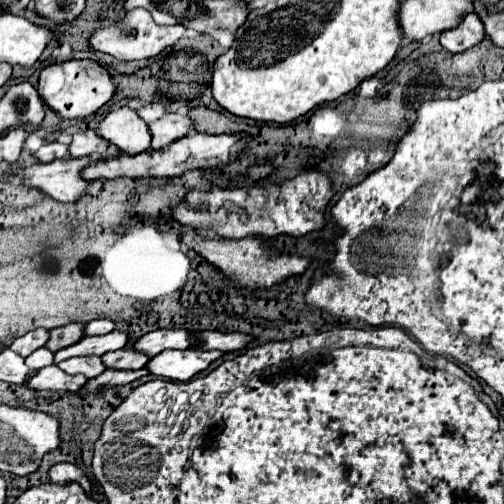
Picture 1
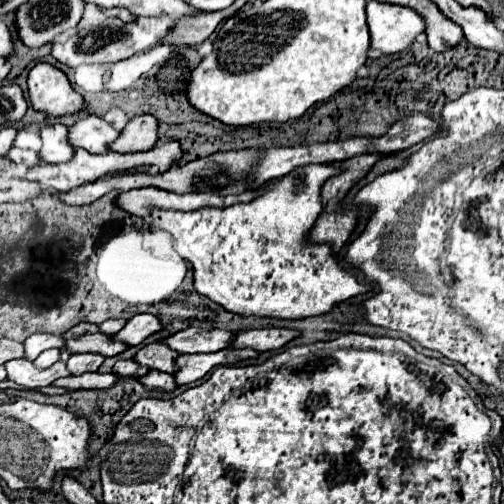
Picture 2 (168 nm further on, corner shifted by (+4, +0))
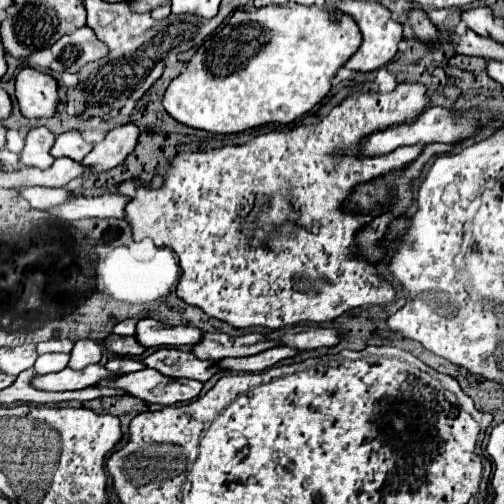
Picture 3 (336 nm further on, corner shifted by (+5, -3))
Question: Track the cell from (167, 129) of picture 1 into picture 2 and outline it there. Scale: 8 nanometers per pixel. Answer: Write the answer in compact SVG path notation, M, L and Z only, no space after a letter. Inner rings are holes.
M151 114L133 116L121 130L121 136L113 142L113 150L119 154L145 152L157 142L157 120Z

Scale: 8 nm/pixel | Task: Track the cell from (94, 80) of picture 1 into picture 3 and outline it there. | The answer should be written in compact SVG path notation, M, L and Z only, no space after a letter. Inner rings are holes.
M24 67L16 75L16 97L24 117L54 117L60 105L58 81L38 69Z

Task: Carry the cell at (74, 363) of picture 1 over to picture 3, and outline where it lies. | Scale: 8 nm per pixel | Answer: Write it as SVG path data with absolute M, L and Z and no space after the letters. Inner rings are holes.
M80 339L74 343L74 349L70 353L70 369L84 369L88 365L94 365L102 359L102 347L92 339Z

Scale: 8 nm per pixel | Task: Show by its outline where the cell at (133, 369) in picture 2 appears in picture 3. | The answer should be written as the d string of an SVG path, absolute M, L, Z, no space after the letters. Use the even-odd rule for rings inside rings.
M116 357L116 359L110 359L106 363L108 371L112 373L132 373L132 371L140 371L144 369L144 363L142 361L134 361L134 359L128 359L128 357Z

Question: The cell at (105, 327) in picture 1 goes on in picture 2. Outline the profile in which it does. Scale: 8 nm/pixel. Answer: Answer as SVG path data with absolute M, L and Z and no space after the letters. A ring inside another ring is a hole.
M113 318L113 320L105 320L103 324L99 324L99 328L101 328L101 332L113 336L113 334L119 332L125 324L127 324L127 320L123 320L123 318Z

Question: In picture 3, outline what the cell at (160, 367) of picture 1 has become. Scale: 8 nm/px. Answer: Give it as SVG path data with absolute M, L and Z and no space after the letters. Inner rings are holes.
M272 347L268 351L262 351L258 355L250 355L250 357L236 357L236 359L220 359L216 363L216 367L230 371L230 373L238 373L238 371L246 371L246 373L256 373L256 371L264 371L268 367L274 367L276 363L280 363L286 357L294 357L298 351L292 347Z

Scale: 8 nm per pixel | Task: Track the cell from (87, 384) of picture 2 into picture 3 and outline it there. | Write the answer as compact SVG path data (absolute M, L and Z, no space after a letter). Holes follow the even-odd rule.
M142 369L136 373L118 375L116 379L102 379L96 387L112 387L122 389L142 401L160 403L160 405L174 405L182 401L196 399L202 391L202 383L194 379L170 379L160 375L152 369Z

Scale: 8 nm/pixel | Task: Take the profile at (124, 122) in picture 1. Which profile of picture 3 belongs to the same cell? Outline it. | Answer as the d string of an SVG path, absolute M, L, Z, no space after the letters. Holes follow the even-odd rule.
M70 129L70 131L62 133L62 135L58 135L58 139L56 139L54 147L52 147L52 155L82 161L92 151L92 147L94 145L88 143L78 129Z

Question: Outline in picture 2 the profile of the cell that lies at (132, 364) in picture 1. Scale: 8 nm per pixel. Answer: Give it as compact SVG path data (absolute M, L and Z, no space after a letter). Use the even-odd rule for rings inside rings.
M157 342L157 344L143 346L133 360L137 360L139 364L143 364L147 368L155 368L155 370L161 370L167 374L175 374L177 372L177 366L175 366L177 356L181 356L181 354L173 352L167 344Z

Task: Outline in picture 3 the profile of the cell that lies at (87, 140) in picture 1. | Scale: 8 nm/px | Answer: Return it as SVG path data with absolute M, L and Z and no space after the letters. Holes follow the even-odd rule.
M46 127L30 129L26 137L26 147L20 153L20 161L28 167L48 169L54 163L54 157L50 155L54 141L56 141L56 135L50 129Z

